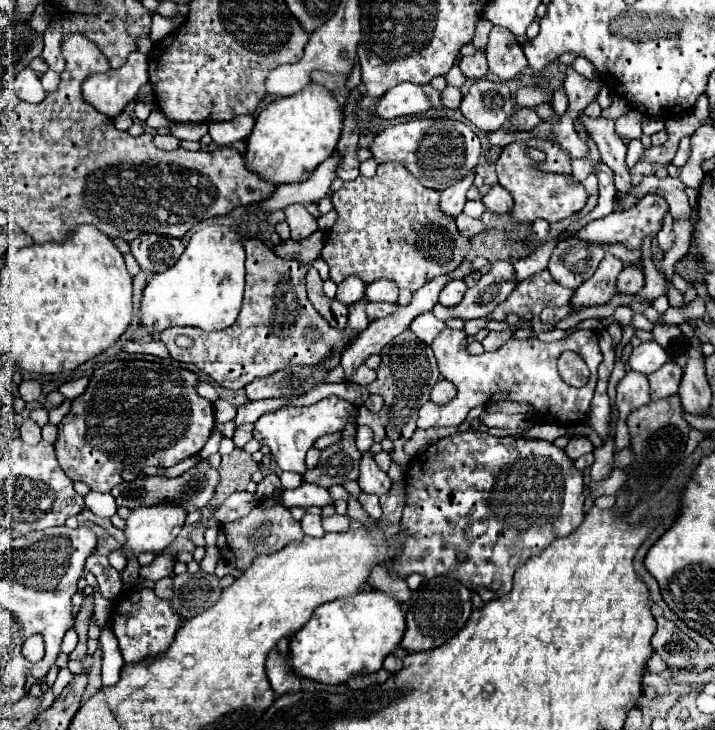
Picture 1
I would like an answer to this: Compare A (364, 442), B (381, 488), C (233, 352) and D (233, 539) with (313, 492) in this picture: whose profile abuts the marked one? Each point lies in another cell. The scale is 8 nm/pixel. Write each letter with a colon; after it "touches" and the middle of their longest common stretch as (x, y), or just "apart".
A: apart
B: apart
C: apart
D: touches (283, 504)

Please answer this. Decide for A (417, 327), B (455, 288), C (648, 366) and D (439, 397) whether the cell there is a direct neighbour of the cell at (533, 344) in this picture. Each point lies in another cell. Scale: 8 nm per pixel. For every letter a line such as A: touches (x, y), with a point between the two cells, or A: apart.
A: touches (437, 335)
B: apart
C: apart
D: touches (449, 400)

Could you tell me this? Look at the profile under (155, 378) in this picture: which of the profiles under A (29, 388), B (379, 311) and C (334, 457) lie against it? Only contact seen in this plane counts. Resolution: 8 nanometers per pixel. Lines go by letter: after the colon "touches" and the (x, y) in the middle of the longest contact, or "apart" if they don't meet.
A: apart
B: apart
C: apart

